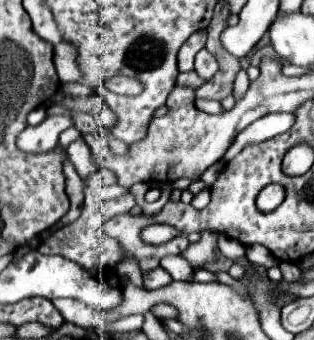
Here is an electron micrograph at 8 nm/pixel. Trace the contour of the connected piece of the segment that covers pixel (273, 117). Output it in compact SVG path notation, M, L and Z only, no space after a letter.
M277 112L277 114L267 114L259 120L255 120L251 126L247 126L245 130L241 130L235 138L235 142L229 146L229 150L223 156L223 162L229 162L231 158L235 158L235 154L239 154L245 146L251 144L259 144L265 142L277 134L287 132L291 126L295 124L295 114L285 114L285 112Z

